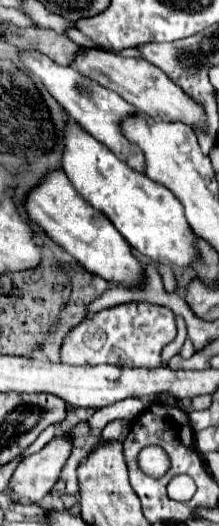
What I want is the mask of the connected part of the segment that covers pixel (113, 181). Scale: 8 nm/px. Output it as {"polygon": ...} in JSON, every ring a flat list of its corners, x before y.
{"polygon":[[65,121,61,167,75,191,91,207,105,213,133,249,151,261,191,265,195,257,193,231,183,215,183,205,179,205,179,199,165,185,151,181,145,173,119,161,115,153,105,145,99,145,99,141,89,137,89,133,75,121]]}

